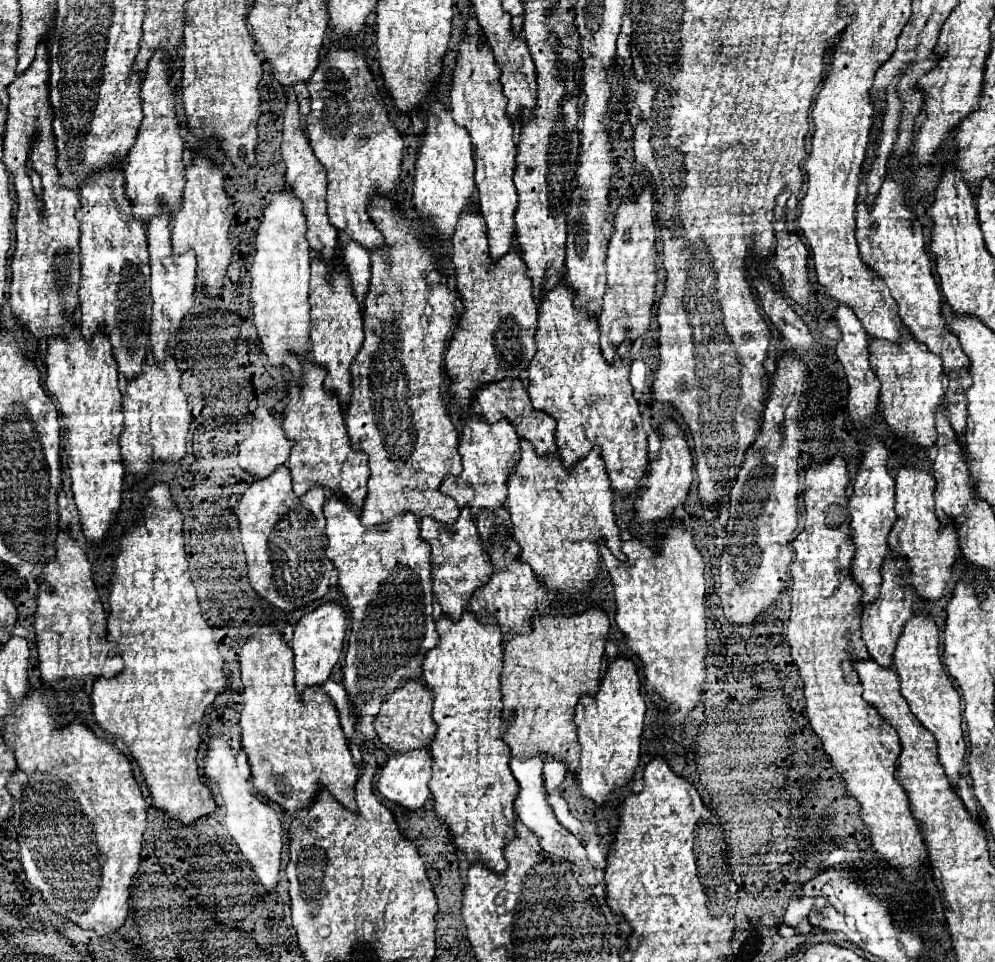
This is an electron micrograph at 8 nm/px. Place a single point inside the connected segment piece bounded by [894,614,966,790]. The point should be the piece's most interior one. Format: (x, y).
(933, 700)

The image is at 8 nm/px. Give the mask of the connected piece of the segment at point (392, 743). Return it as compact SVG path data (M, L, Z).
M418 680L406 682L402 688L398 688L394 694L386 698L386 704L382 704L378 718L374 720L374 728L378 734L378 740L392 752L408 752L422 746L430 746L434 740L434 720L432 720L432 692Z

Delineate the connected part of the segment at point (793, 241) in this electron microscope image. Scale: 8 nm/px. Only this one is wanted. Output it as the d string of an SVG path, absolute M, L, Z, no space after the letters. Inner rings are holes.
M782 232L778 234L776 240L778 244L774 254L774 266L782 276L782 290L796 304L806 306L812 292L812 286L808 282L808 270L806 270L808 250L796 234Z

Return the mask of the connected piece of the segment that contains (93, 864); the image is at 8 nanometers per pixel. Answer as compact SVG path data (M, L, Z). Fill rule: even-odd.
M30 690L28 696L24 700L18 702L16 708L16 720L8 722L6 728L6 744L8 748L14 752L16 756L16 764L18 764L18 772L12 774L8 790L14 798L14 816L12 816L12 824L16 828L18 834L18 844L20 844L20 862L26 874L26 880L34 886L34 890L40 892L40 898L44 900L44 904L58 914L64 922L72 922L76 926L80 926L82 930L94 930L102 940L110 940L110 934L114 934L128 918L128 896L130 896L130 882L134 878L134 874L140 868L140 852L142 852L142 834L146 830L146 802L144 796L140 792L140 786L136 784L134 776L132 776L132 766L128 762L126 756L118 754L116 746L108 740L108 738L98 738L90 728L86 728L80 720L64 726L62 730L56 726L54 716L58 714L56 708L56 700L52 696L52 692L42 692L42 690Z

